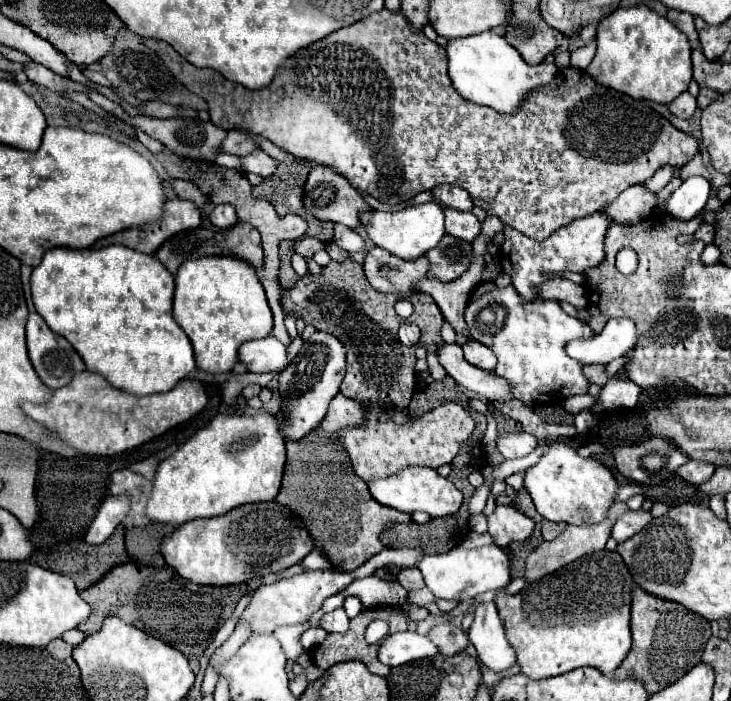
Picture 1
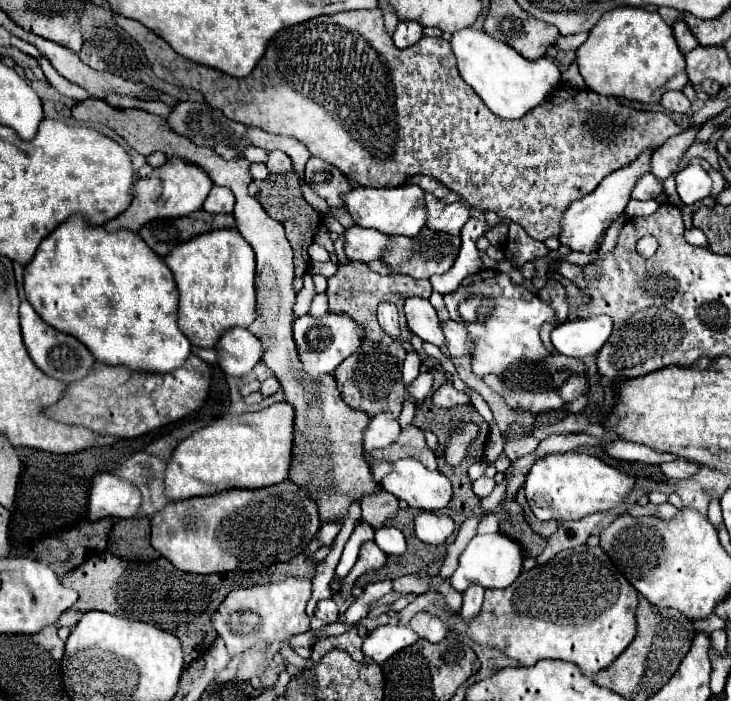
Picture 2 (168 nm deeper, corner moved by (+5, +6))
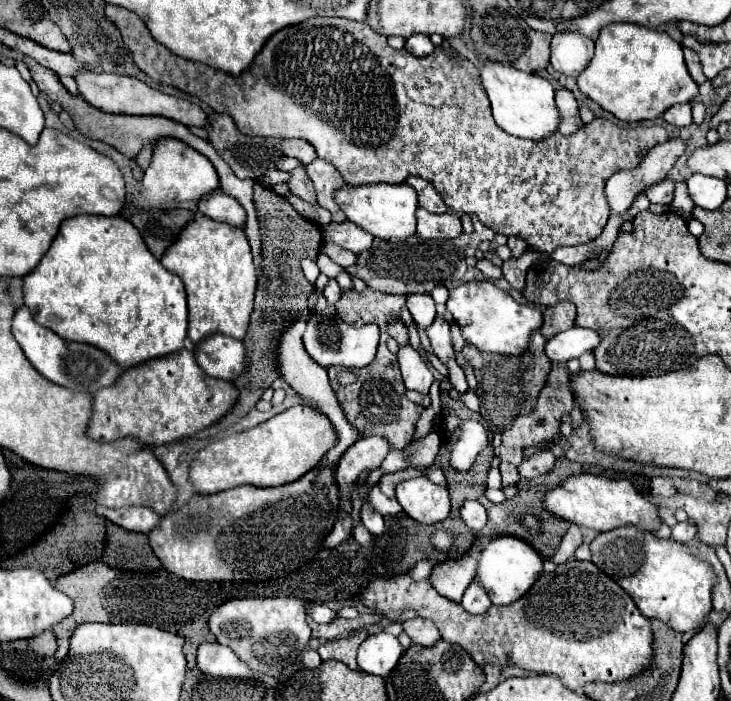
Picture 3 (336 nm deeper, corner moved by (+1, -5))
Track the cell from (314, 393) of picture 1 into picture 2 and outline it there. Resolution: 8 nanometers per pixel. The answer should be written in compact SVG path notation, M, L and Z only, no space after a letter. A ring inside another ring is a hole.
M306 314L294 322L294 342L302 372L318 380L324 374L334 374L338 364L342 364L344 358L356 352L356 348L360 346L360 326L342 314L326 314L322 318L312 318Z

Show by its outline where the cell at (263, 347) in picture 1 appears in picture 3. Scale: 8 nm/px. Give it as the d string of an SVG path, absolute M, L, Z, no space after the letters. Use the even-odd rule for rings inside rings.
M222 333L210 335L194 345L196 363L212 377L234 381L244 371L244 345Z

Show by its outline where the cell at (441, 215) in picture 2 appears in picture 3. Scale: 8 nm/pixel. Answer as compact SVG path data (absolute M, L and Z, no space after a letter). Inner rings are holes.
M418 207L416 219L418 219L416 235L420 239L454 239L462 233L460 217L452 211L430 213L430 211L424 211L422 207Z

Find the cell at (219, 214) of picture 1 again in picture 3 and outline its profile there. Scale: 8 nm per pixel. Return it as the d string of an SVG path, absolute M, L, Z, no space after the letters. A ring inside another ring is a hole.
M220 193L220 195L212 195L206 201L198 203L198 209L214 219L214 221L222 221L222 223L230 223L232 227L244 227L246 223L246 211L244 207L230 195Z

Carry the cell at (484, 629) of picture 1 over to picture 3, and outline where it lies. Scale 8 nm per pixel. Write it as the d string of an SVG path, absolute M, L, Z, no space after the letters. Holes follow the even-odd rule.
M474 579L474 581L468 585L468 589L466 589L464 597L462 597L462 607L464 607L468 613L478 615L478 613L486 613L486 609L488 609L490 605L492 605L492 603L490 603L490 597L488 597L486 589L480 585L478 579Z

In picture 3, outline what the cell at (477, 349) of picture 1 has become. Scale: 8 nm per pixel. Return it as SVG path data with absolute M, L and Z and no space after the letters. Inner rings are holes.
M436 315L434 323L426 329L426 335L428 335L430 343L432 343L432 351L440 357L442 363L456 357L456 351L454 351L452 341L450 341L450 323L444 317Z

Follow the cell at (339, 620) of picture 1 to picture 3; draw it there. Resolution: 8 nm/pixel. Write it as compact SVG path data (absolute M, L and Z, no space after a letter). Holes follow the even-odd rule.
M310 603L310 605L308 605L308 615L310 615L316 623L330 623L330 621L336 617L334 611L330 611L326 605L320 605L320 603Z

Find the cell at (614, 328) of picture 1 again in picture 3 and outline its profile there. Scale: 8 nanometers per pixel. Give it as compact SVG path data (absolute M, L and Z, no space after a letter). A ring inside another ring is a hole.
M574 325L568 331L562 331L552 339L548 339L544 353L548 355L550 361L568 361L568 359L578 359L586 351L592 351L596 343L600 343L596 331Z

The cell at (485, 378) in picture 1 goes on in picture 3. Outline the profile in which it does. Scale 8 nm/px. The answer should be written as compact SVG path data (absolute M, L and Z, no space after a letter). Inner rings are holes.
M410 293L410 295L406 295L406 307L410 309L418 327L426 329L428 325L432 325L432 319L436 317L436 307L434 307L432 295Z

